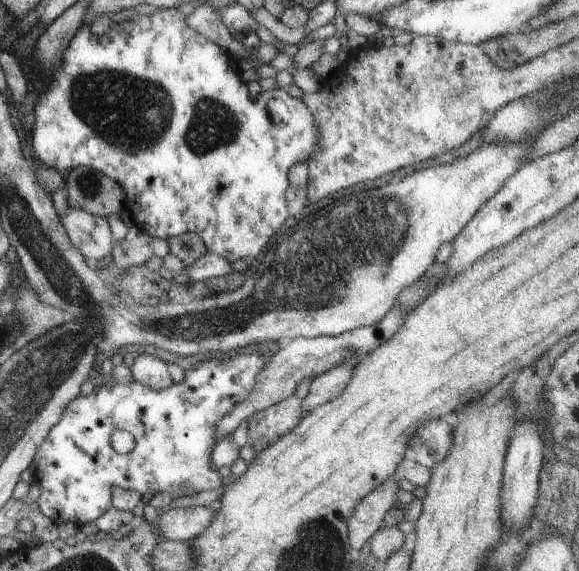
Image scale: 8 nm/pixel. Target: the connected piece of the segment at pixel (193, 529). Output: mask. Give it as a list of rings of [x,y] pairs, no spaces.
[[[147,504],[141,518],[156,524],[160,540],[184,541],[202,533],[213,517],[213,505],[176,507],[159,514]]]

